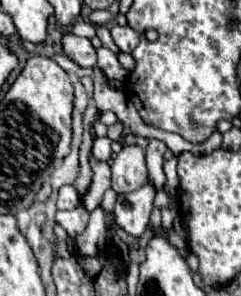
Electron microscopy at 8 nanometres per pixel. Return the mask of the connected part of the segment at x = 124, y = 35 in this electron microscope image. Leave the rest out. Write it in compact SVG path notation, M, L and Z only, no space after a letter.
M115 25L115 27L111 29L111 35L113 35L113 41L117 43L117 47L119 47L121 51L125 51L125 53L131 53L131 51L137 47L137 43L139 43L137 31L133 31L129 25L125 25L125 27Z

